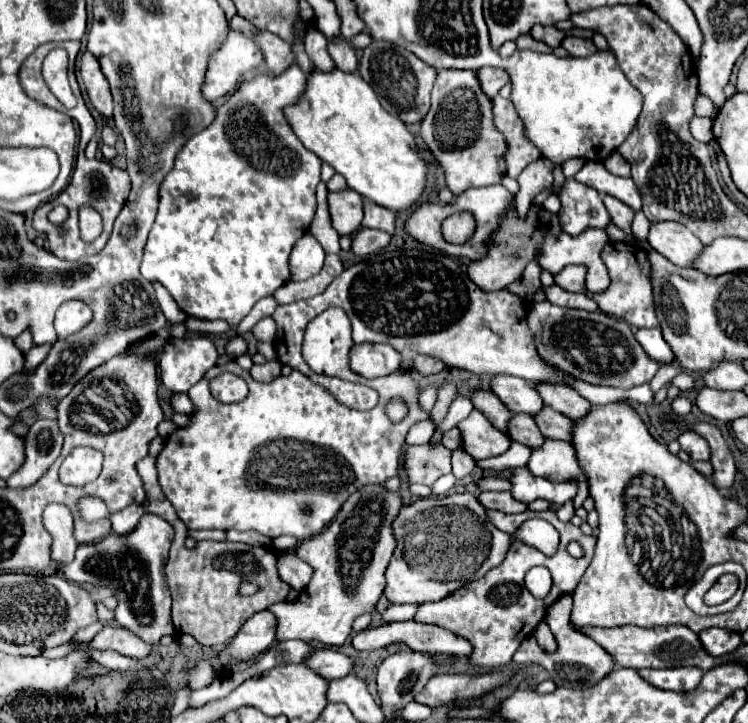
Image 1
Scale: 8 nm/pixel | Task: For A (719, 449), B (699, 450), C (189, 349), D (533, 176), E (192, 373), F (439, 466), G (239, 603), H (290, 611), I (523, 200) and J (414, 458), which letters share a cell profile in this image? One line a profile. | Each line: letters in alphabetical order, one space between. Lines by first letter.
A
B
C E
D I
F J
G
H

